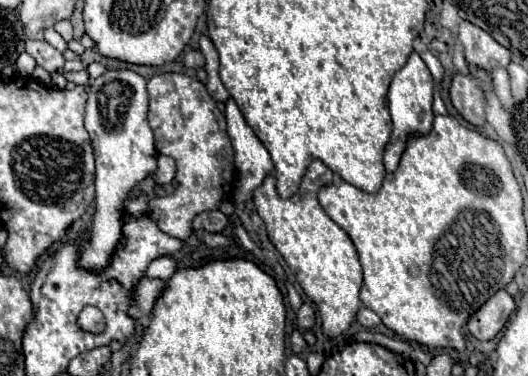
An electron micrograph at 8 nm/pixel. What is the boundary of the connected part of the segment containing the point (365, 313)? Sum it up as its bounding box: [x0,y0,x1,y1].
[357,308,381,328]

